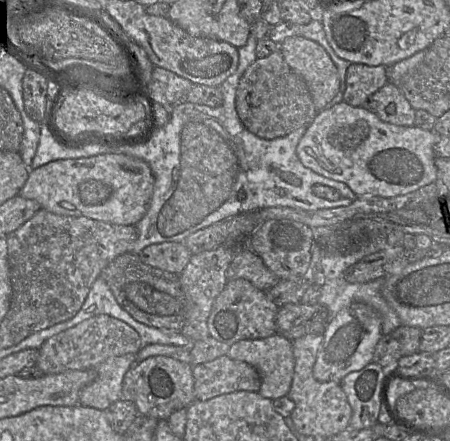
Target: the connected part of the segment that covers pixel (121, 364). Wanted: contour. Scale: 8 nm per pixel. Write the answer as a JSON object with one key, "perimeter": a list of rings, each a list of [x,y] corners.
{"perimeter":[[[136,354],[109,358],[96,368],[95,379],[79,395],[79,405],[105,411],[121,400],[125,373],[134,365]]]}

